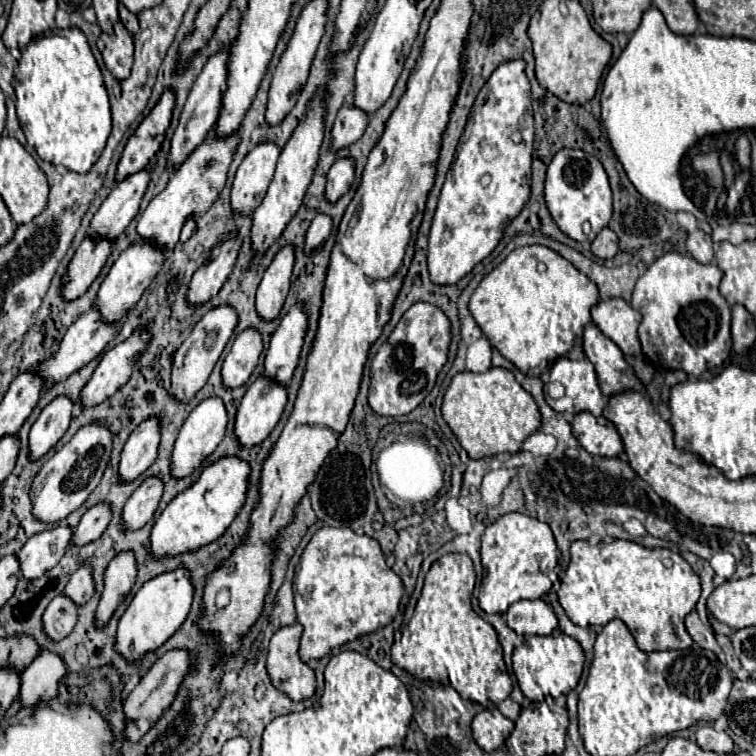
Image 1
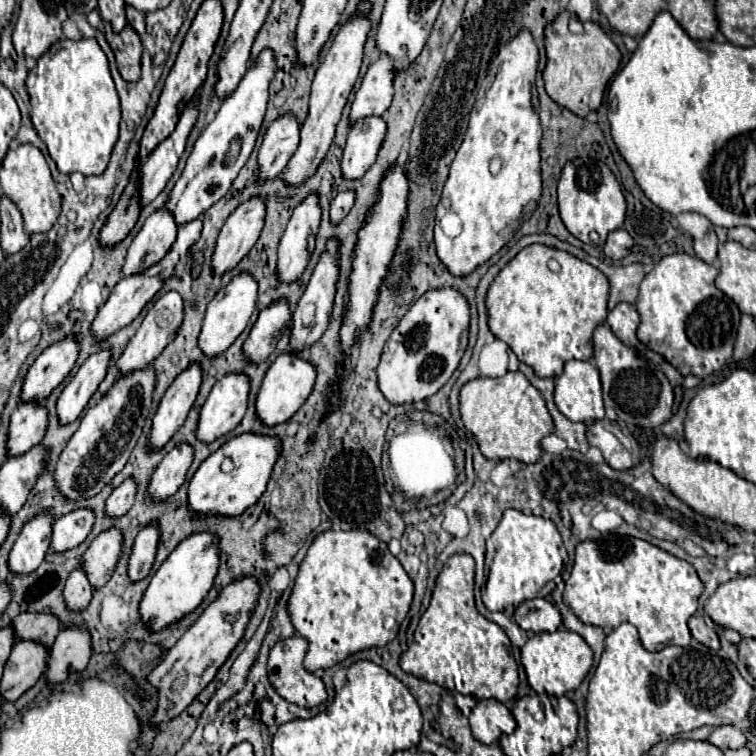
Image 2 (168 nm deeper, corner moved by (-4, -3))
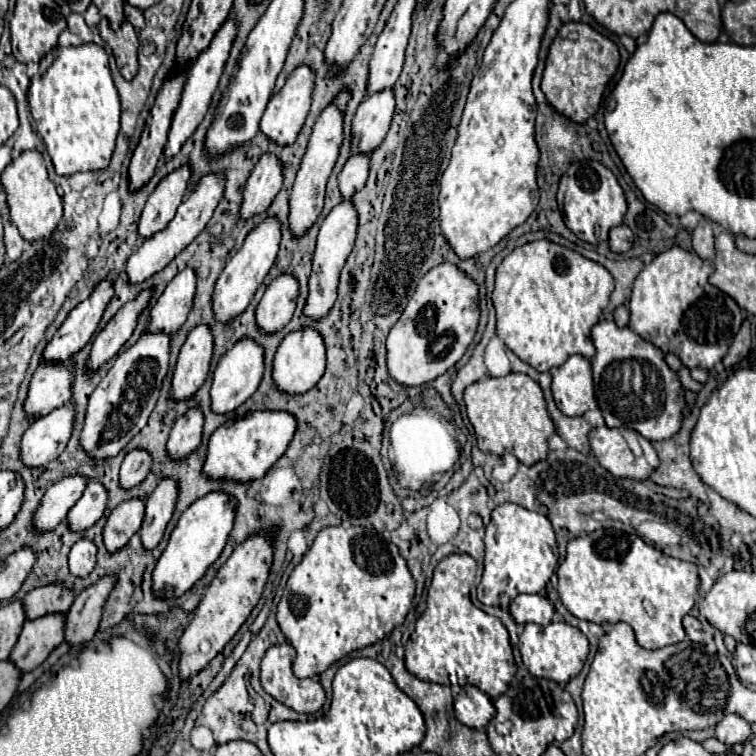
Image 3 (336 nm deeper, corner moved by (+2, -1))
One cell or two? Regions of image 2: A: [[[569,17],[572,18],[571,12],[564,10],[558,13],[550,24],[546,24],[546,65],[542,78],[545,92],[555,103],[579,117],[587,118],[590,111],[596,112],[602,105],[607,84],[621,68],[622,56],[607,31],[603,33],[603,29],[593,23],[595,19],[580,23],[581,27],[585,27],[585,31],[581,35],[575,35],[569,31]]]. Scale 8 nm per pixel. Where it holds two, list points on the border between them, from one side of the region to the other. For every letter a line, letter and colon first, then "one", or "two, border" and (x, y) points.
A: one

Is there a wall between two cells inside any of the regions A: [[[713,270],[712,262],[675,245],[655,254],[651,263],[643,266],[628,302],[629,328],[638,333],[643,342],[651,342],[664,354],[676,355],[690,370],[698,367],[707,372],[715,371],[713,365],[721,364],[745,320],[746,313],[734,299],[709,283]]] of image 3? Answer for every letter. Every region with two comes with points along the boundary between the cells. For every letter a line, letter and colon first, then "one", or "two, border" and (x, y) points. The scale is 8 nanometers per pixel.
A: one

